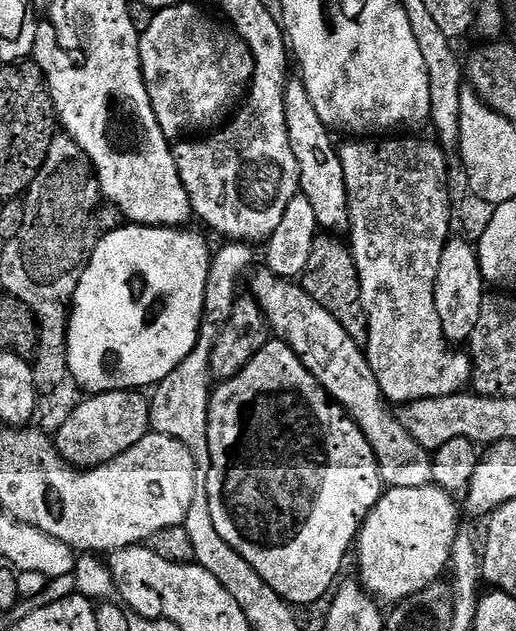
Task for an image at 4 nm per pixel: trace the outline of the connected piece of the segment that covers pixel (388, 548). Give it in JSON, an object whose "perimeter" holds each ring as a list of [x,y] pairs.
{"perimeter":[[[433,483],[424,488],[388,488],[380,501],[374,505],[354,545],[354,560],[360,563],[359,583],[365,592],[388,606],[410,599],[414,594],[426,590],[426,586],[437,583],[445,575],[452,559],[452,547],[458,535],[456,529],[456,500],[451,491]]]}

